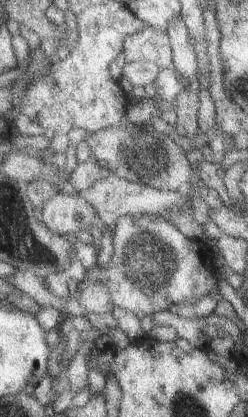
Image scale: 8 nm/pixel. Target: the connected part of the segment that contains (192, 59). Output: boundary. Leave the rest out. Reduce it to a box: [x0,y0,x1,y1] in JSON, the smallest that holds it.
[168,16,199,81]

